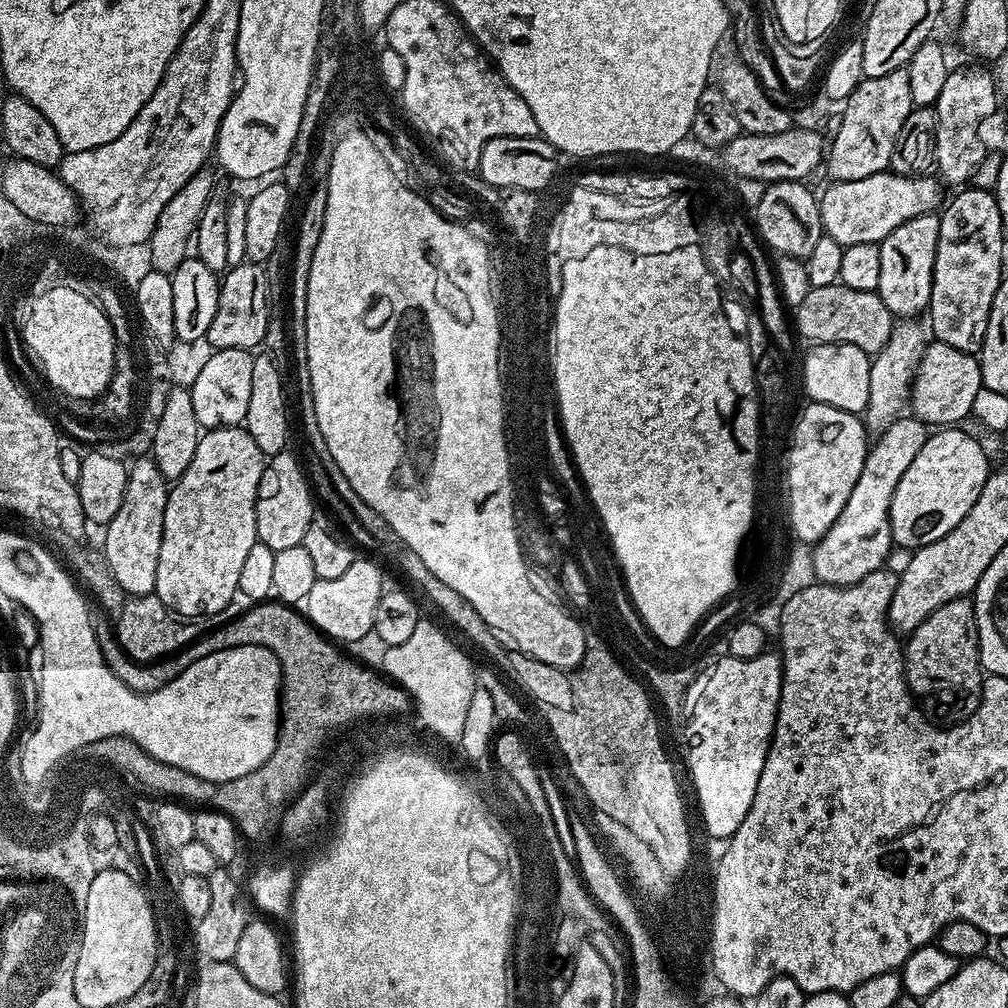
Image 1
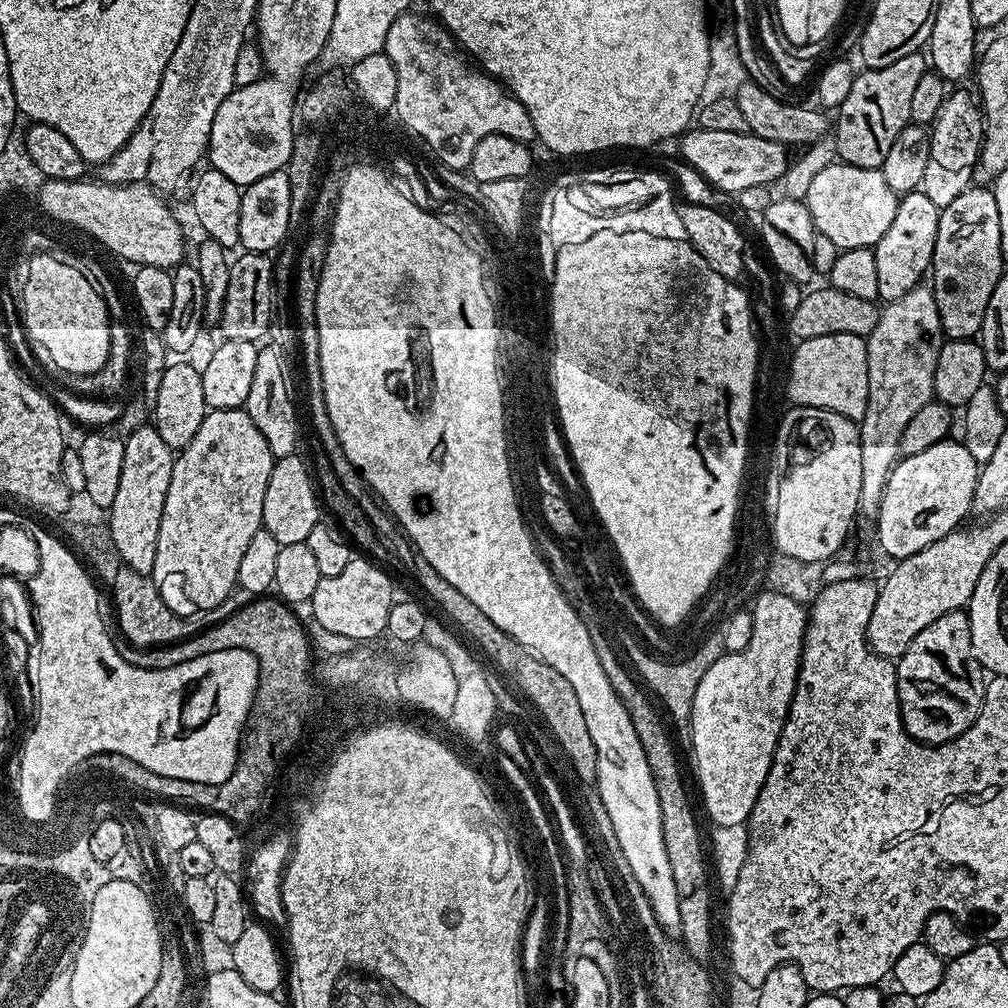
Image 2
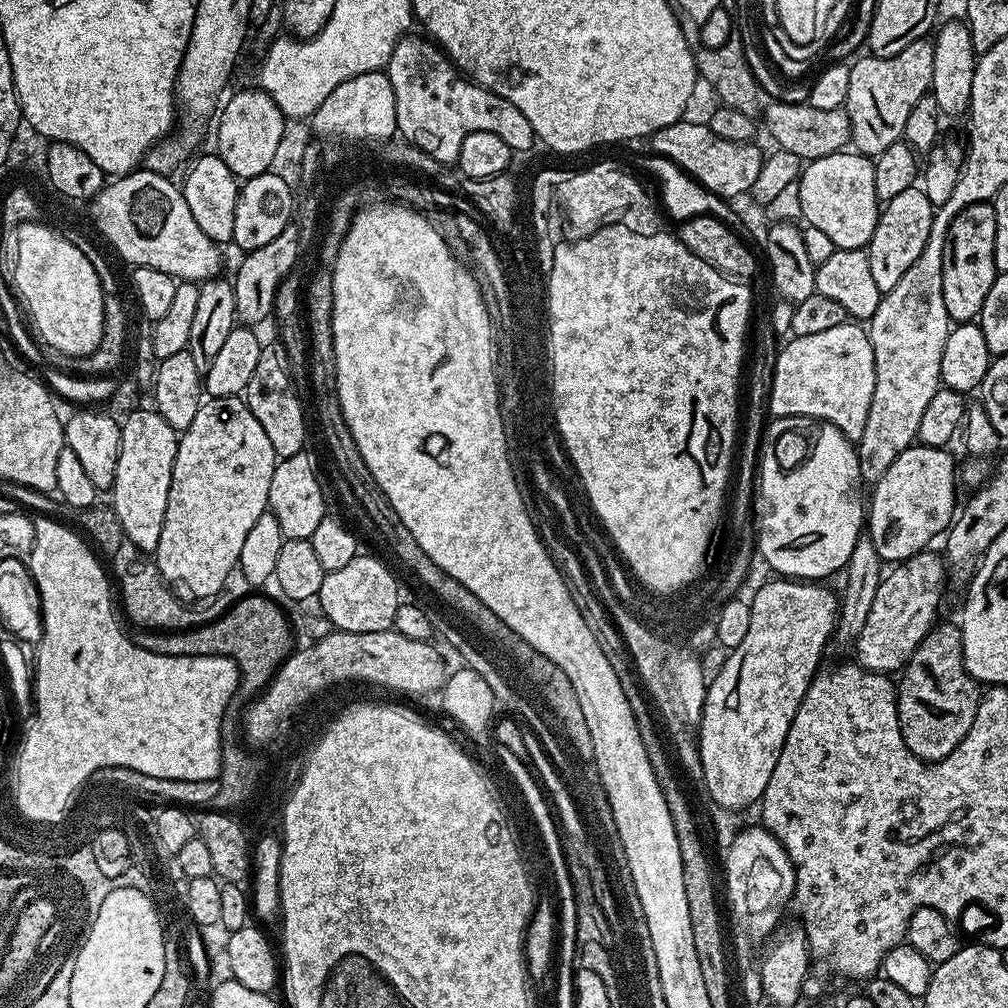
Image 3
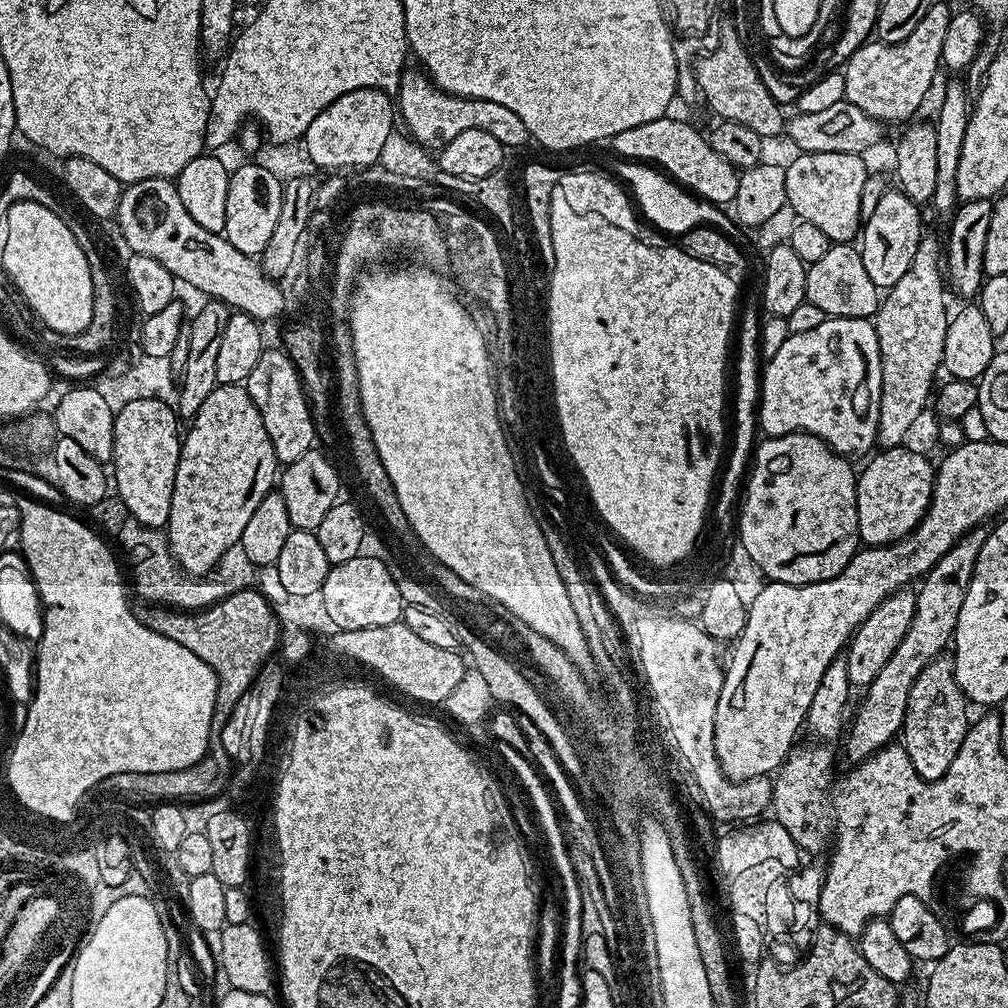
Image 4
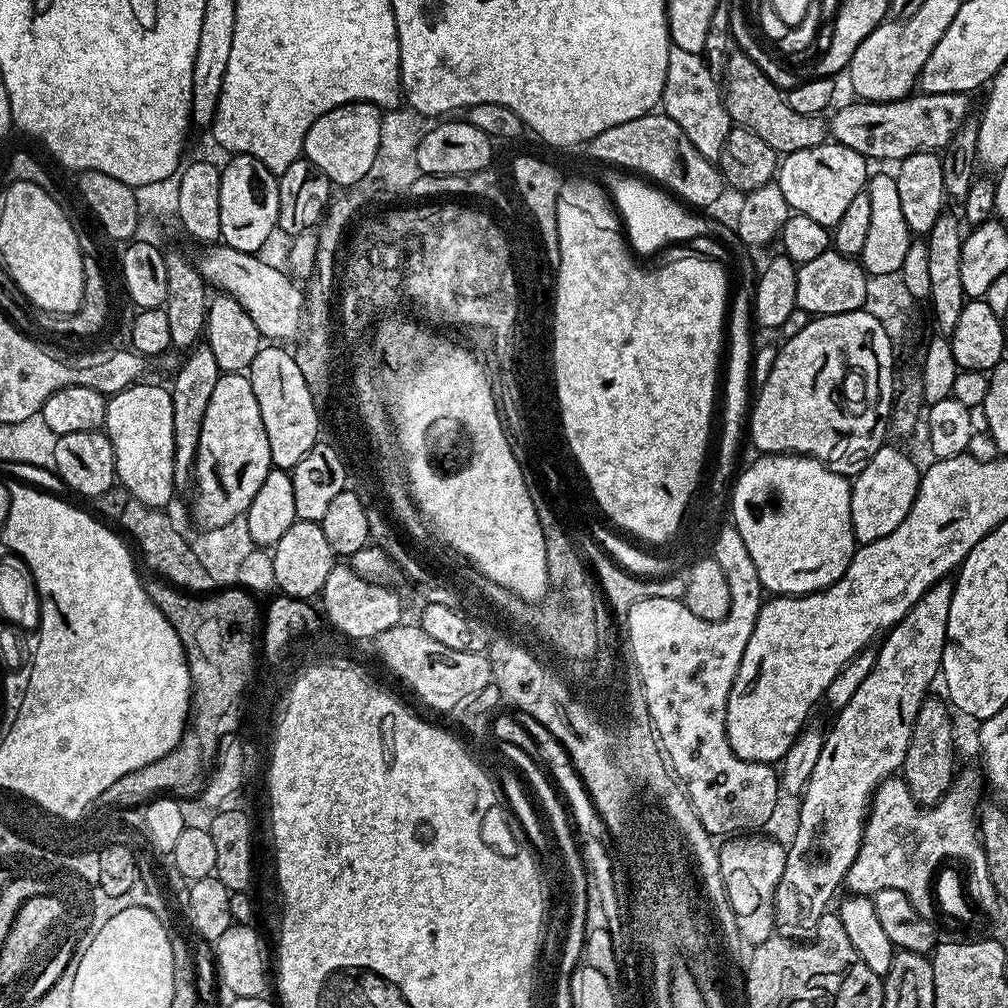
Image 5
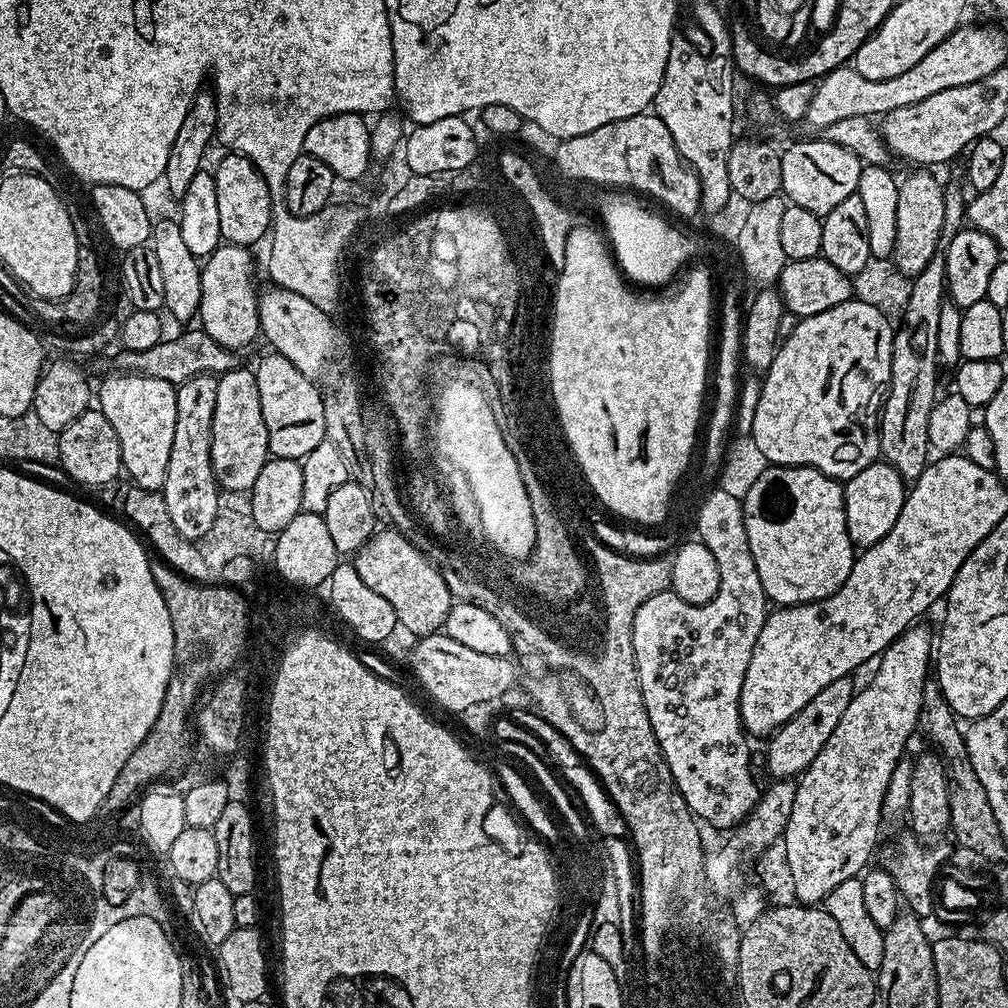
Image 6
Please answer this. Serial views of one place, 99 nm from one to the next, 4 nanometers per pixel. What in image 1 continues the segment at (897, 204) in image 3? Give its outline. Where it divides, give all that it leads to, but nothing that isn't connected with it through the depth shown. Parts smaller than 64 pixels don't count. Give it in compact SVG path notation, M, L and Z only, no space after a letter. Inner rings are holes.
M927 212L916 218L910 218L910 222L902 222L885 238L880 241L882 250L882 267L879 272L878 286L882 302L886 302L886 310L892 312L896 318L916 318L927 309L932 293L932 279L934 278L934 254L938 250L938 226L940 218L936 212Z

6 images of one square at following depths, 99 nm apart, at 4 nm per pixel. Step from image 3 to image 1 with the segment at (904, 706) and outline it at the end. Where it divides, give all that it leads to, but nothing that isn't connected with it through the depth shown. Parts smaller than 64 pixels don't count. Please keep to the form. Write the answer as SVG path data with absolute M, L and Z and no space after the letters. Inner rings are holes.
M971 597L952 599L934 610L923 622L909 633L904 644L904 678L908 681L908 690L922 705L923 711L933 721L944 726L961 724L962 721L978 710L980 689L982 687L982 665L980 646L977 642L976 607Z

